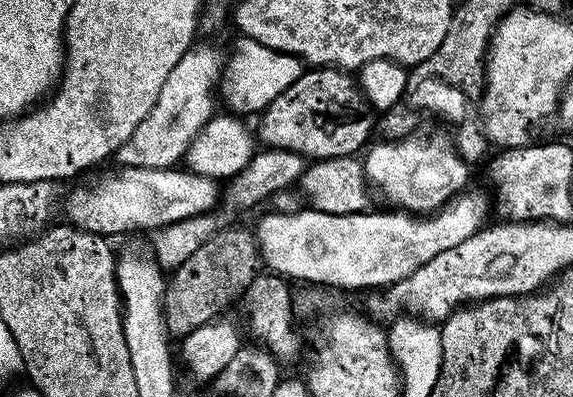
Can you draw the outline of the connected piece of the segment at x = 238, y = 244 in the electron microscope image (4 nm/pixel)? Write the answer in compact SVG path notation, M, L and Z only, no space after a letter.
M225 227L217 230L211 239L181 264L166 282L162 313L165 331L175 341L184 340L196 327L216 320L248 290L262 270L261 250L256 236L239 227Z

